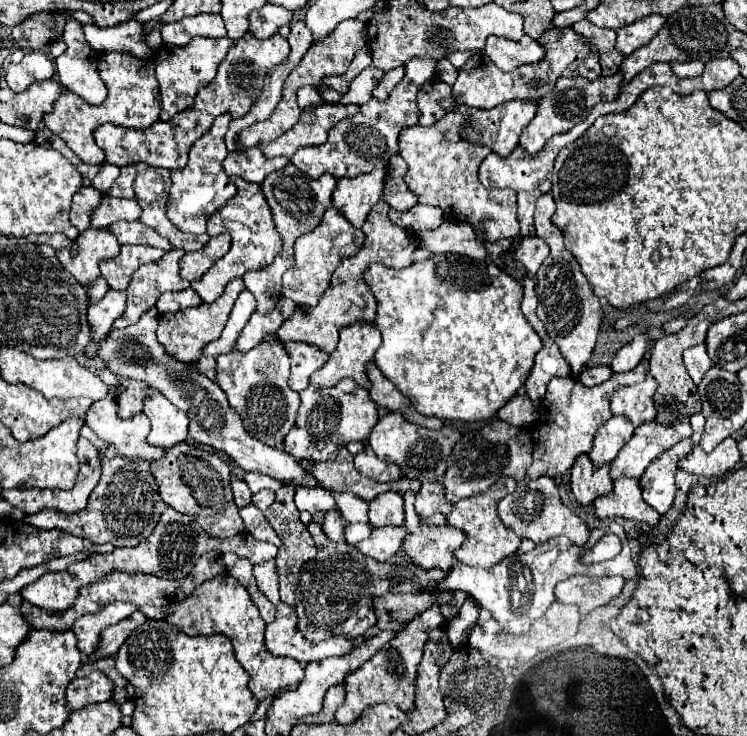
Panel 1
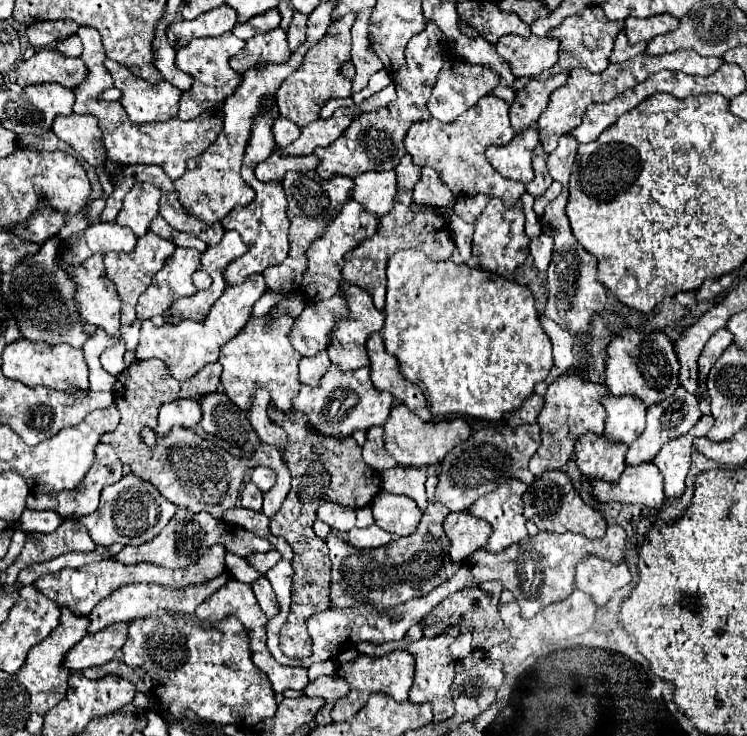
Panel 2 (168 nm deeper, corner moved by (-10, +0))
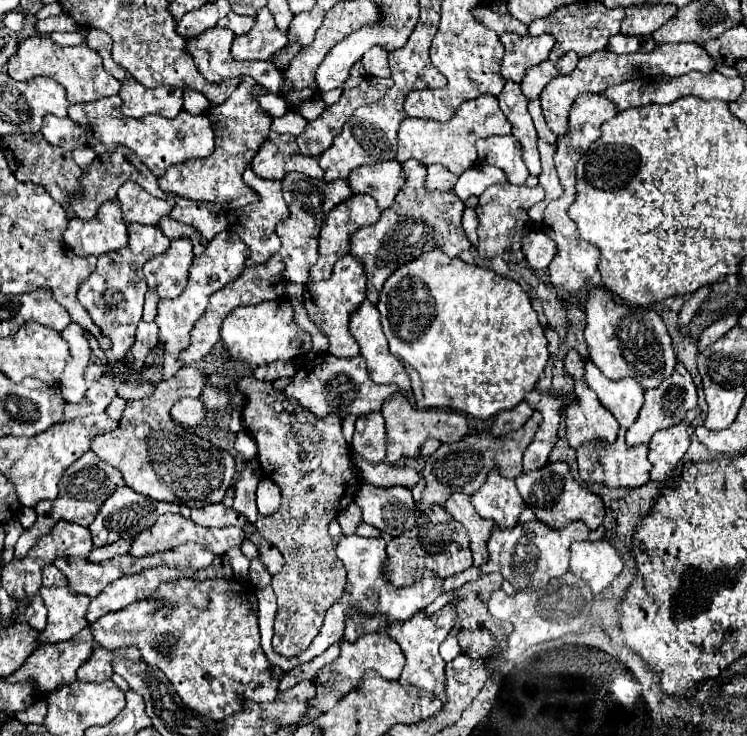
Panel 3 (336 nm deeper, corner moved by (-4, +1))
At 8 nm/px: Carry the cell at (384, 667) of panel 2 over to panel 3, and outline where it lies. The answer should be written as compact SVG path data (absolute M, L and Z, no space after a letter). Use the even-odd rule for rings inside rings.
M364 634L364 636L360 636L352 644L346 642L346 640L342 640L340 656L332 664L324 666L318 672L316 680L314 680L314 684L318 688L318 694L316 694L316 698L310 700L310 706L316 706L320 712L328 712L350 690L354 690L360 684L360 680L362 680L362 676L364 676L366 670L380 672L380 676L386 678L386 680L398 680L402 668L404 668L404 654L402 654L400 646L392 638L388 638L388 634Z

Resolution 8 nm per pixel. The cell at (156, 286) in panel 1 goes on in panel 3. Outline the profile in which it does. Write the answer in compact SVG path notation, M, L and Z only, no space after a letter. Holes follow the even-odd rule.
M190 238L172 240L170 248L144 264L148 290L158 298L176 298L188 284L188 270L194 260Z

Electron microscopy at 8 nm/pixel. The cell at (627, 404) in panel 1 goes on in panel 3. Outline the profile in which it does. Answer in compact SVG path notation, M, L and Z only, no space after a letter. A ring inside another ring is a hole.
M596 288L588 294L586 298L586 330L584 338L588 342L590 350L590 360L596 364L596 368L610 380L620 380L620 378L634 378L644 390L656 388L662 384L664 378L670 378L674 374L676 366L676 356L672 350L672 340L666 332L666 326L662 318L650 310L650 308L634 308L628 306L626 302L618 300L616 296Z

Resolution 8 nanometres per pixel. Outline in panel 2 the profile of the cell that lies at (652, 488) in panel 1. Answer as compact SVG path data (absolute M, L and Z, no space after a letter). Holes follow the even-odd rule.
M704 415L704 419L692 431L666 443L666 447L662 447L662 451L654 457L654 465L664 475L666 497L680 497L684 493L684 479L688 475L690 455L692 455L692 441L700 435L706 435L710 427L712 427L712 417Z

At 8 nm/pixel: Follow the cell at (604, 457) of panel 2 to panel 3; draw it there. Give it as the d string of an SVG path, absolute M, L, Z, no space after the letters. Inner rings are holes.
M570 350L568 356L566 356L566 370L574 376L576 380L576 388L574 388L574 394L576 394L576 402L566 406L566 438L568 438L568 444L570 448L578 450L582 444L586 442L604 442L604 444L612 444L618 436L618 422L616 418L612 418L612 414L608 410L604 410L596 398L596 394L592 394L592 390L588 390L588 386L584 386L584 362L580 358L578 352Z

